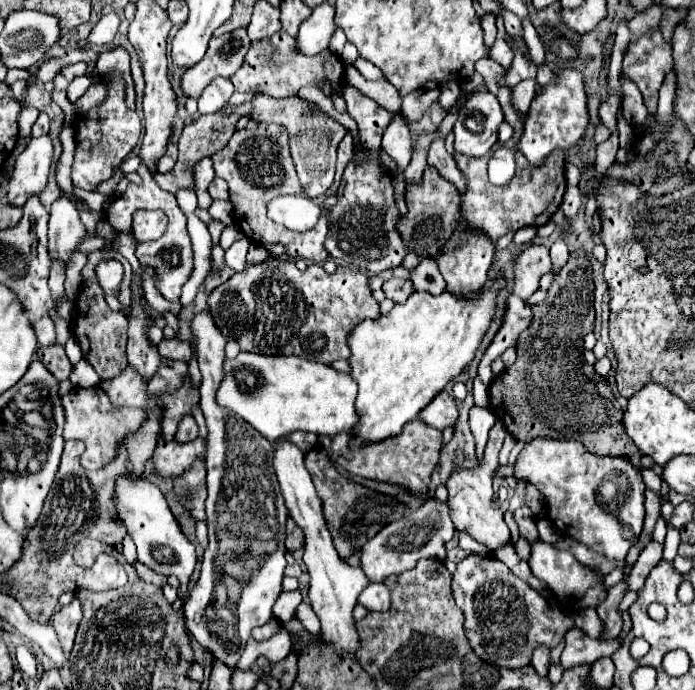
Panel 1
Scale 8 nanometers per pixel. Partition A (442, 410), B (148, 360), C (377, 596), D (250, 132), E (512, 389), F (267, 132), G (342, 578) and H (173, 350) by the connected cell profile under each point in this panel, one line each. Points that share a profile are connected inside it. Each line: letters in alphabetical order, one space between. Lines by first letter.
A
B
C
D F
E
G
H

